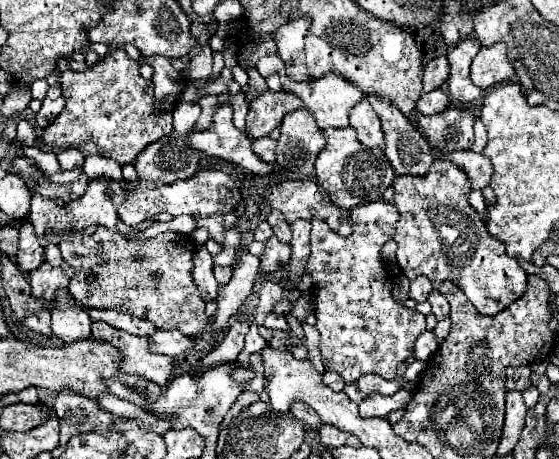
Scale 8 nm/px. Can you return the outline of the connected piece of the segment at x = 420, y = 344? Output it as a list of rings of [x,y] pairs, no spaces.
[[[425,330],[425,332],[417,338],[417,342],[415,342],[415,358],[419,358],[419,360],[429,360],[429,358],[435,354],[437,346],[439,346],[439,342],[437,342],[435,332]]]

